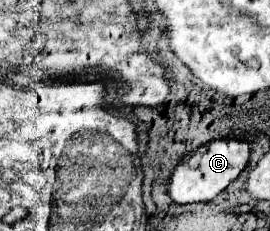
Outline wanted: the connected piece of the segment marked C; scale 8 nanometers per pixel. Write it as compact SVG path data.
M216 139L194 153L186 155L184 165L178 165L170 177L168 193L176 203L198 203L198 201L212 201L220 191L224 191L248 165L250 161L250 143L236 141L236 139Z

